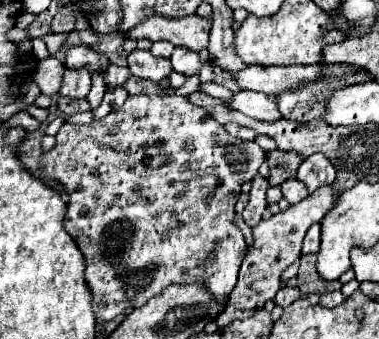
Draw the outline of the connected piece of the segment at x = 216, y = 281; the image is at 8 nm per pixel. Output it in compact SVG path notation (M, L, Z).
M143 94L129 96L127 102L119 110L113 110L105 118L95 120L87 126L63 124L55 138L57 138L55 146L49 152L41 154L39 168L45 172L47 178L61 182L69 194L67 214L65 214L63 224L87 260L85 282L93 294L93 312L99 322L113 320L115 316L123 314L129 306L131 308L143 306L147 300L151 300L153 296L159 296L169 286L203 284L209 290L215 304L225 304L227 296L235 288L237 272L239 272L239 266L241 266L241 260L243 260L243 254L247 248L241 230L231 222L233 206L241 194L241 186L257 174L261 162L265 160L265 152L259 148L257 142L233 138L219 122L215 122L215 118L211 118L211 114L207 114L207 110L191 104L185 96L143 96Z

